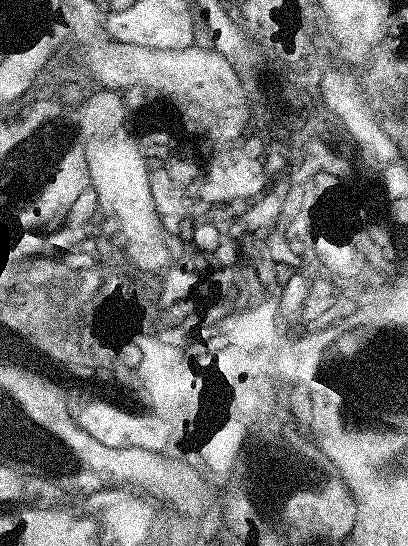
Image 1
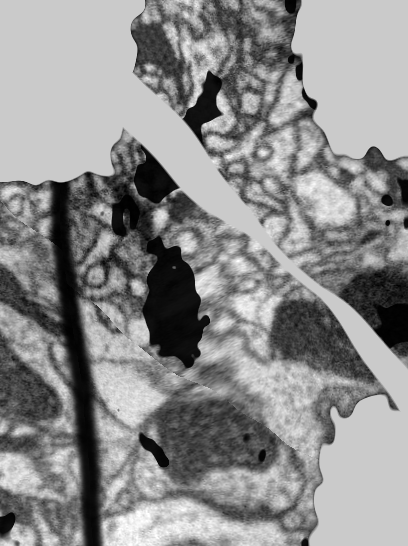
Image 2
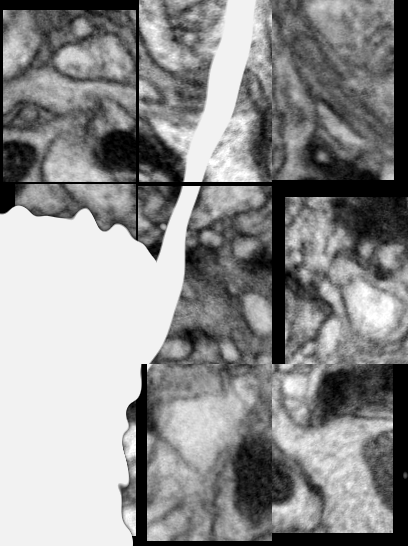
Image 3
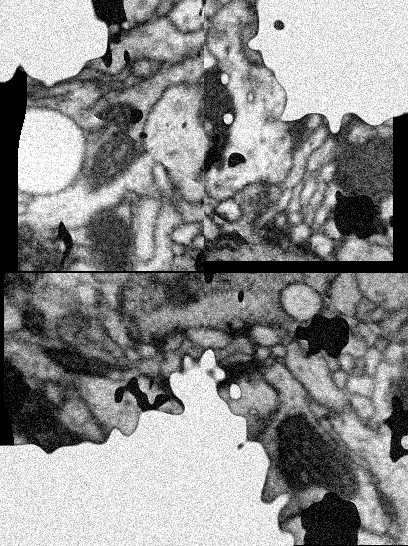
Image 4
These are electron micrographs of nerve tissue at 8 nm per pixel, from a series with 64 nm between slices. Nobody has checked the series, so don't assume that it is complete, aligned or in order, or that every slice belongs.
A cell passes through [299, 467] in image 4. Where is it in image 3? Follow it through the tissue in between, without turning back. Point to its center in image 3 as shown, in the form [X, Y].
[262, 494]

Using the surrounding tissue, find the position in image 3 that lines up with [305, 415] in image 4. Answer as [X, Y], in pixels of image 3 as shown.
[267, 429]

